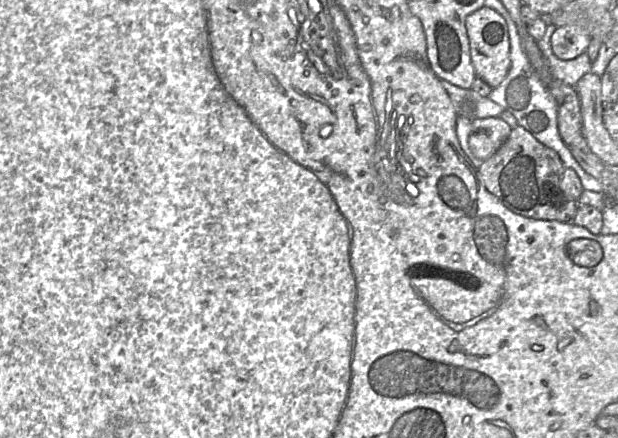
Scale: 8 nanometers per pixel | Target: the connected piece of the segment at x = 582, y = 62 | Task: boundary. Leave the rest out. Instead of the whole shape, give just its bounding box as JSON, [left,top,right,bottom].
[537,24,592,87]

